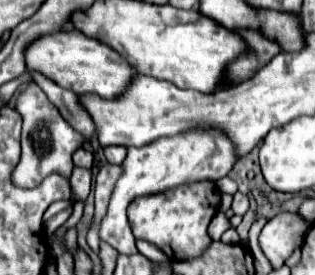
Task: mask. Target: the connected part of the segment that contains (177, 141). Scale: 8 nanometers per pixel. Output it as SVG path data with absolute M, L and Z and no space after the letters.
M182 134L158 138L158 142L152 142L150 146L142 148L130 146L122 162L122 174L114 184L108 210L98 222L100 240L108 242L120 254L136 254L138 252L134 244L136 240L126 218L126 208L134 198L160 194L194 182L216 182L218 178L224 178L230 172L234 162L236 162L234 150L230 150L230 142L226 142L222 134Z

